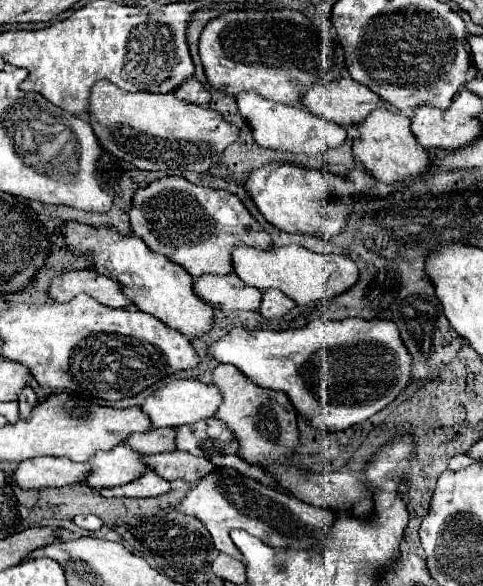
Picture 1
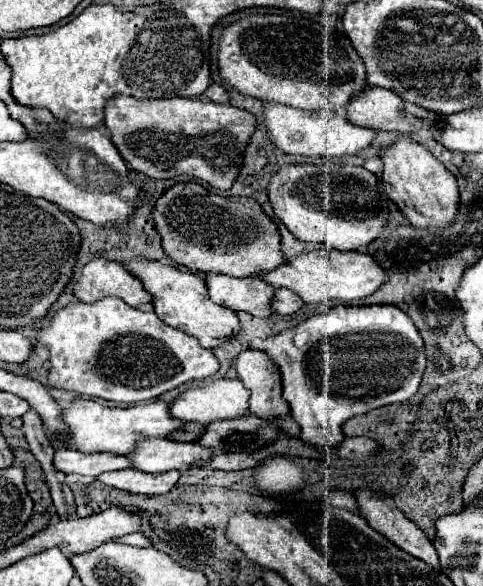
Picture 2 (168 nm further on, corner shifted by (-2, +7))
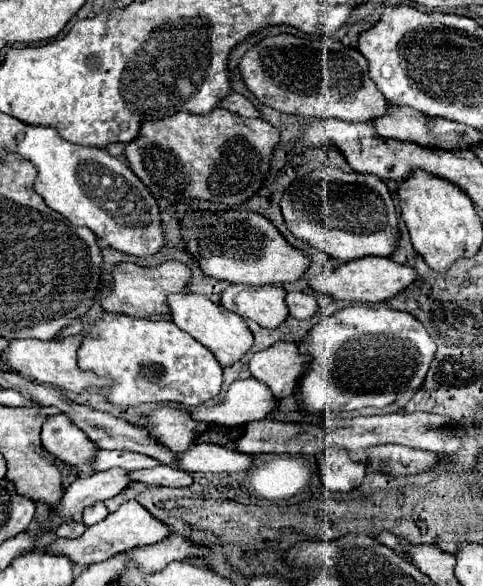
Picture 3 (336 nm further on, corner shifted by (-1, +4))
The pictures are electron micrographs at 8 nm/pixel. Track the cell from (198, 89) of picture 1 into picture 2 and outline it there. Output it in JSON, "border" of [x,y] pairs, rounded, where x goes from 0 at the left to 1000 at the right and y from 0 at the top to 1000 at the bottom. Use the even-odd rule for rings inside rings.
{"border":[[[439,142],[422,162],[435,172],[443,172],[443,176],[472,176],[476,172],[476,159],[460,145],[451,145],[451,142]]]}

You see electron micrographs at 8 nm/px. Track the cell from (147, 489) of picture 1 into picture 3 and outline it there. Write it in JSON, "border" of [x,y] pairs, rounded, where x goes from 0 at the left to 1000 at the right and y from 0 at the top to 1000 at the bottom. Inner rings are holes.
{"border":[[[321,795],[308,802],[280,802],[263,809],[275,823],[296,823],[304,829],[391,829],[400,823],[391,805],[371,805],[354,795]]]}

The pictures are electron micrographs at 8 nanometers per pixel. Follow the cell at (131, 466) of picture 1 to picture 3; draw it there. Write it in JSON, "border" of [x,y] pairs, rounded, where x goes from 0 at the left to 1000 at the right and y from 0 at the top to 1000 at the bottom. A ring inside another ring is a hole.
{"border":[[[400,758],[366,778],[366,799],[395,809],[429,805],[495,805],[520,795],[520,778],[499,775],[470,761]]]}

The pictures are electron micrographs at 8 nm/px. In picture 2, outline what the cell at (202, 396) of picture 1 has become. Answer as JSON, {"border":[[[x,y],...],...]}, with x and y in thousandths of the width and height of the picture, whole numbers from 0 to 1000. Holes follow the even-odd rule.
{"border":[[[455,647],[435,657],[402,657],[356,688],[356,712],[377,715],[377,718],[410,718],[410,722],[509,712],[518,708],[513,681],[518,681],[518,671],[497,647]]]}

